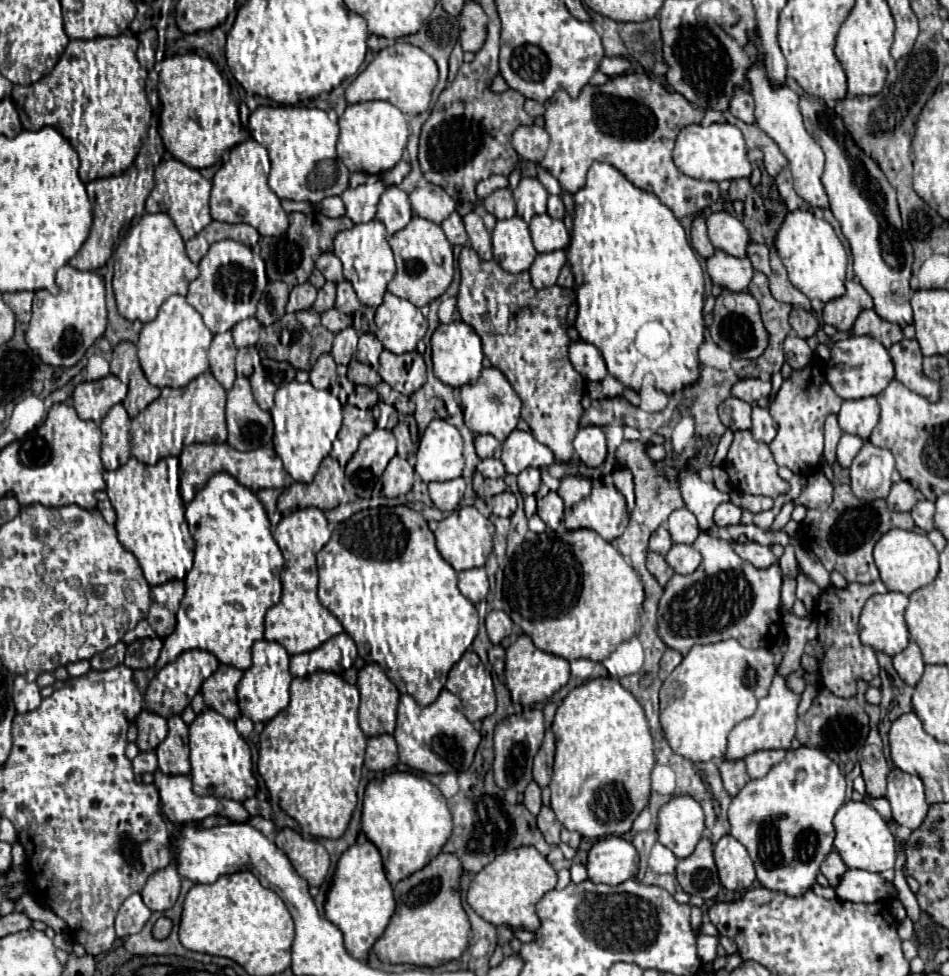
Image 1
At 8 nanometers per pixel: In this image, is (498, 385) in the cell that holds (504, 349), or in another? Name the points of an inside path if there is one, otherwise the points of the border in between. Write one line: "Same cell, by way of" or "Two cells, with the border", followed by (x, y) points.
Two cells, with the border (492, 366), (499, 368), (504, 373), (508, 382), (510, 382), (516, 394), (520, 397), (522, 401), (521, 418)

